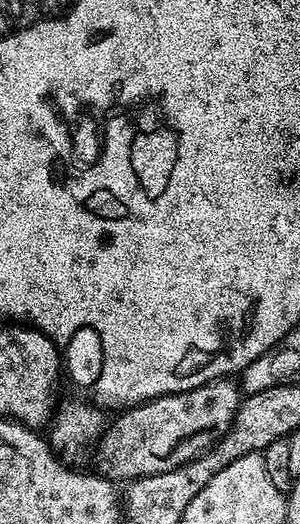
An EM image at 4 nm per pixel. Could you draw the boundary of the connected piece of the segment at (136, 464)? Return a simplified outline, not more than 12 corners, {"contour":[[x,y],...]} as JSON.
{"contour":[[219,378],[123,411],[98,443],[113,480],[177,470],[228,433]]}

